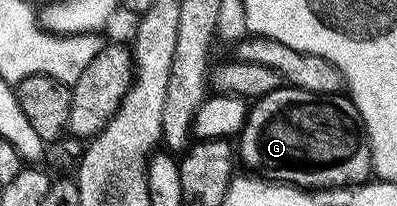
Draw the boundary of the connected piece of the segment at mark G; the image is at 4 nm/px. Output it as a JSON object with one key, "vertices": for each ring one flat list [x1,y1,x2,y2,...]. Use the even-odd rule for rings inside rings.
{"vertices":[[287,84,269,92,266,96,255,99,251,103,248,119,244,121,244,127,240,129,238,135,238,158,245,162,252,170,257,170,257,175,268,180,275,180,280,184,298,186,301,188,311,188,313,190,331,190,333,188,347,188,354,185,363,184,369,181,372,174,372,145,368,142,368,134,364,131,364,122,360,119,358,108,353,104,352,99,347,96,325,96,322,94,311,94,305,90,298,90,295,86]]}

